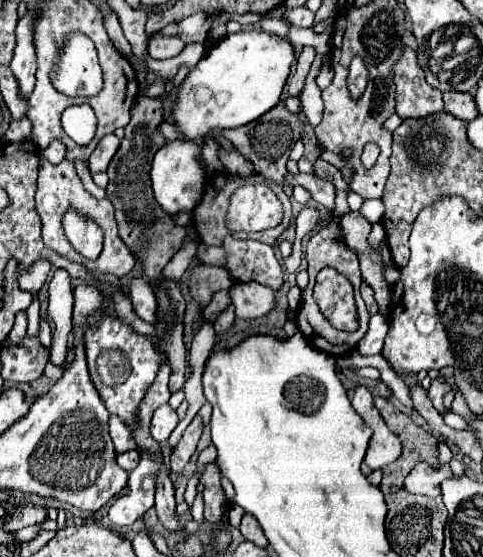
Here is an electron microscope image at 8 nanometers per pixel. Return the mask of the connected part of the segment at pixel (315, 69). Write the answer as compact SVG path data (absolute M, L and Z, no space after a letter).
M316 54L316 57L310 67L310 71L306 77L304 89L300 97L306 118L313 128L321 122L324 110L322 93L315 82L315 79L320 73L323 65L323 58L324 56L321 54Z

